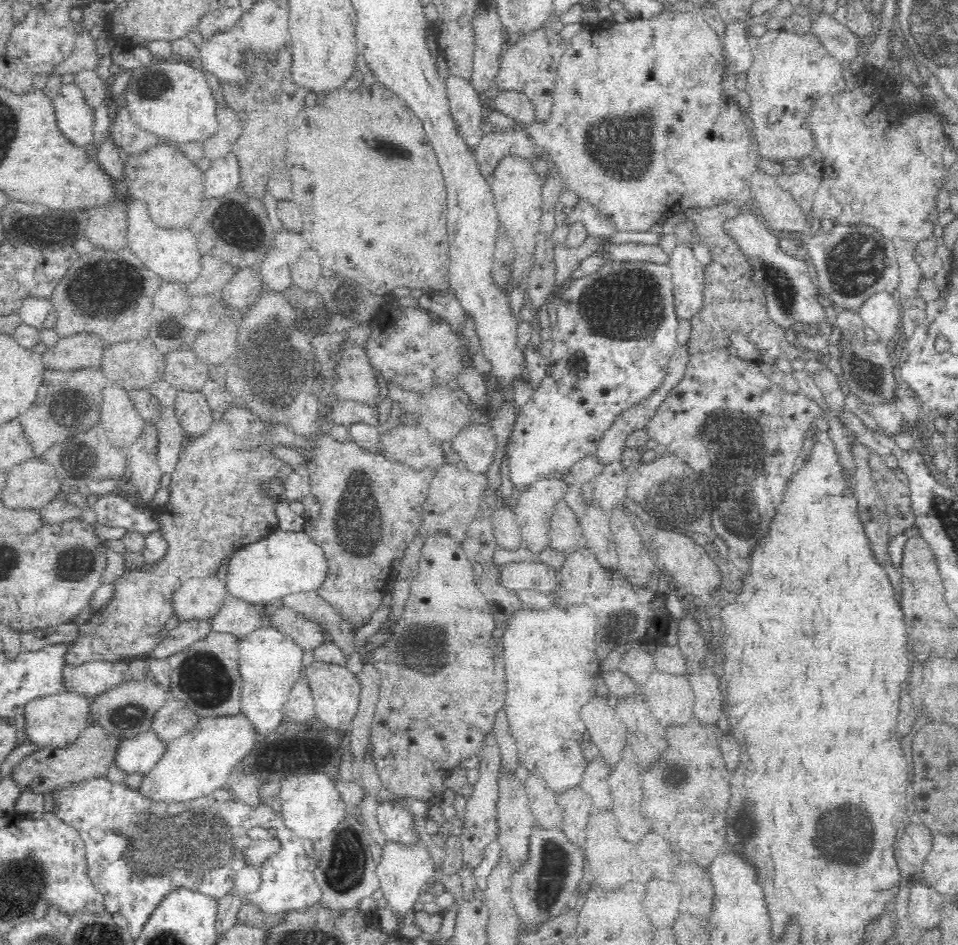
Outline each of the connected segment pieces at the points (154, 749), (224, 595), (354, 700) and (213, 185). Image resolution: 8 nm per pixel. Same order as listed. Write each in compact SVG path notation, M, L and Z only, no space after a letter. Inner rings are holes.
M140 732L122 742L116 765L128 773L147 773L164 756L168 744L156 732Z
M214 574L189 578L174 593L174 613L180 620L212 618L229 596L224 577Z
M328 662L310 664L304 669L303 675L308 678L310 688L312 688L315 718L330 728L338 728L338 726L346 726L346 724L351 726L358 711L362 686L357 676L352 674L346 666L328 664Z
M234 154L214 160L206 170L206 196L220 196L236 190L240 184L240 166Z

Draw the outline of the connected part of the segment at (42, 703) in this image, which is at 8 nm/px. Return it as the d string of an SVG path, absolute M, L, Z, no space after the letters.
M64 691L28 702L25 706L26 738L41 747L60 747L74 742L79 733L88 728L90 705L89 700L79 698L76 694L66 694Z

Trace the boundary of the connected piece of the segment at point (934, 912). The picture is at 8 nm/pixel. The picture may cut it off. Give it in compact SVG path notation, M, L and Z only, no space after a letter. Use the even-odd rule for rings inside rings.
M924 883L910 887L908 914L914 925L920 928L934 928L940 920L940 896Z

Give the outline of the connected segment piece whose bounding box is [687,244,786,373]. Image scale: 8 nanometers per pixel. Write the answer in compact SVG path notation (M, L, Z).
M730 244L706 268L700 297L702 297L701 308L697 309L689 320L692 326L689 343L687 343L689 356L696 352L710 352L718 349L723 343L727 347L725 340L732 332L737 332L744 335L759 350L760 362L774 365L781 373L781 358L786 354L786 332L768 317L764 290L758 288L748 278L746 261L738 252L736 244Z

